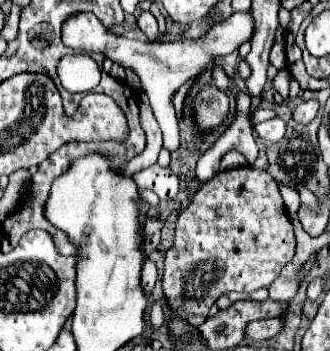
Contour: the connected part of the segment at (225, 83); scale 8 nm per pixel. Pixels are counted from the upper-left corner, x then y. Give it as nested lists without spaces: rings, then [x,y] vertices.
[[[216,63],[212,68],[212,77],[215,85],[222,91],[228,91],[231,87],[231,79],[227,77],[222,67],[220,65],[217,65]]]

